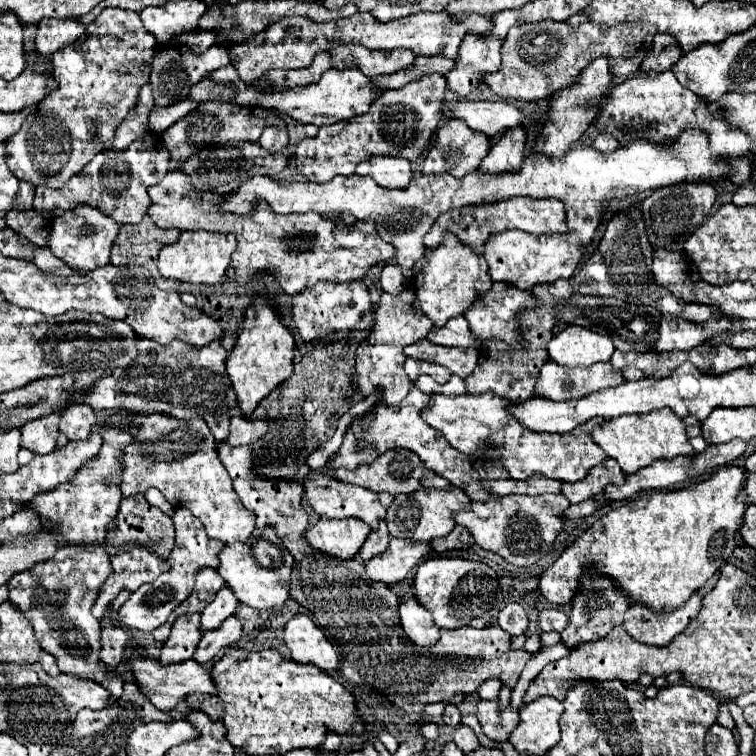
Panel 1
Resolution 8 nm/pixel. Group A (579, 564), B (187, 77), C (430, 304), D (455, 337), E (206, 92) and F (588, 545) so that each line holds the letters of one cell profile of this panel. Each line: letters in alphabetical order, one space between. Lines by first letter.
A F
B
C
D
E

